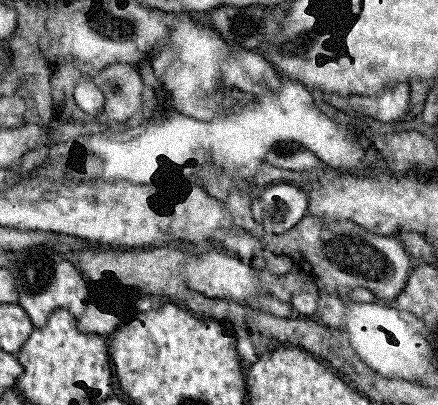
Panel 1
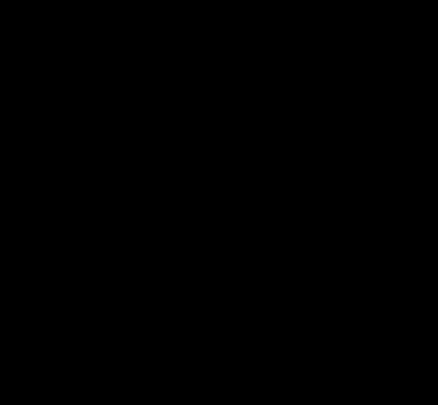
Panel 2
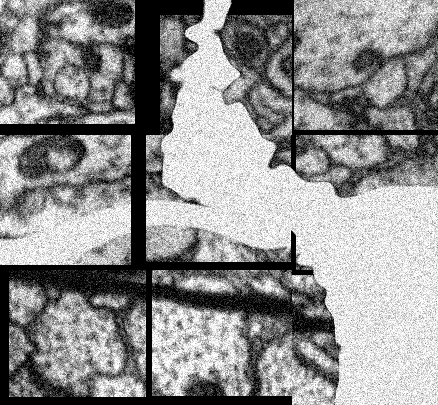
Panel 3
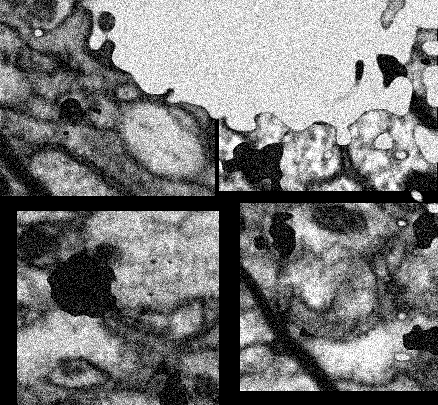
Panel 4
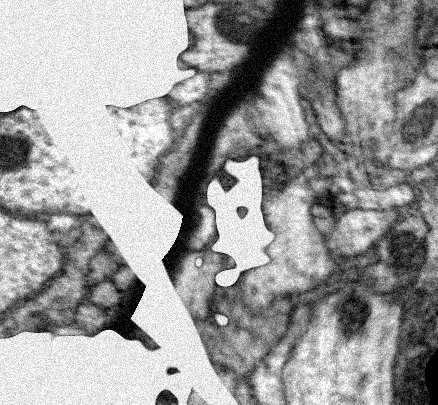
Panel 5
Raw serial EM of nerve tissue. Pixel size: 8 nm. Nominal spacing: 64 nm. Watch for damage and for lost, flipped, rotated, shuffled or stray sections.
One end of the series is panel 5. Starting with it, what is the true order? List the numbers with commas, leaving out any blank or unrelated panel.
5, 4, 1, 3

